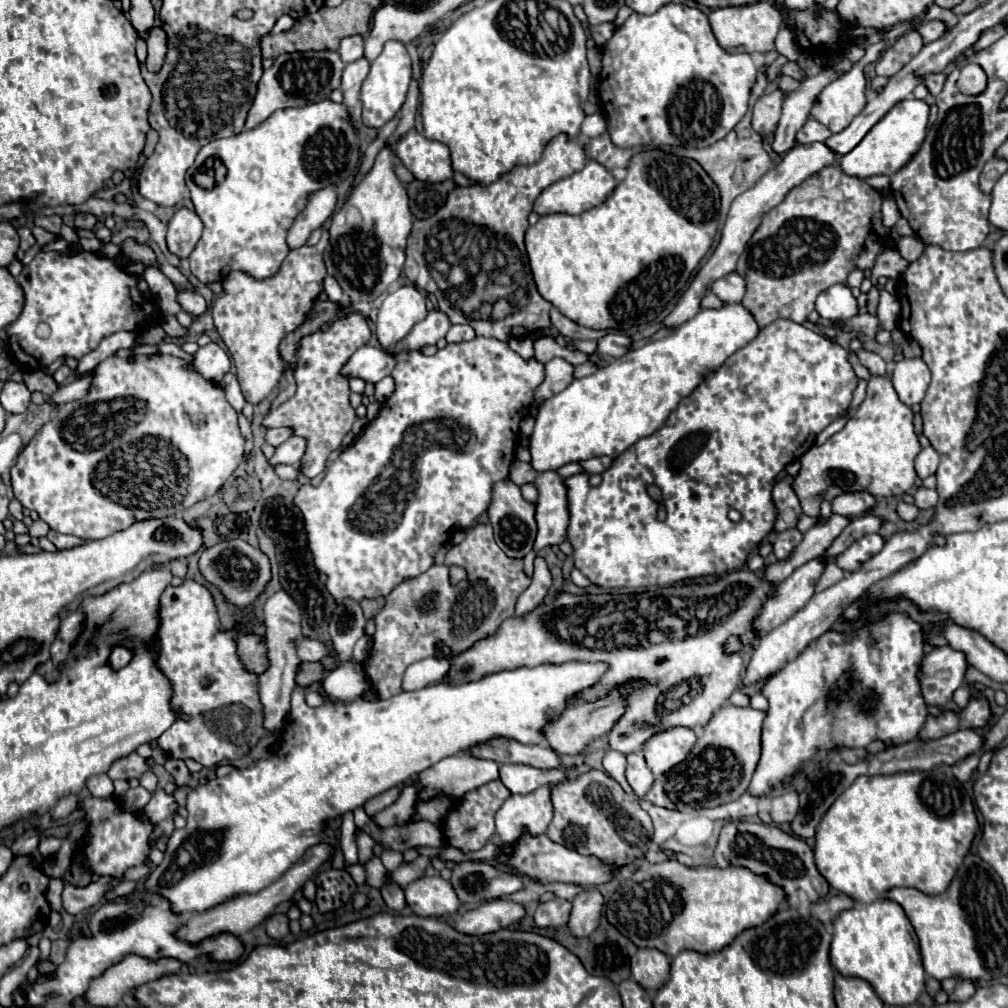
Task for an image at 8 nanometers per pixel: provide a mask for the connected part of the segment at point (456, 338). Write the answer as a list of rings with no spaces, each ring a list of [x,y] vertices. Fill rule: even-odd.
[[[454,324],[454,326],[450,326],[450,330],[446,334],[448,342],[464,342],[464,340],[474,340],[474,338],[476,338],[476,334],[470,328],[470,324]]]

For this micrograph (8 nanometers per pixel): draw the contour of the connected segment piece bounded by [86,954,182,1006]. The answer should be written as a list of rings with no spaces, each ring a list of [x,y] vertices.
[[[130,954],[120,964],[108,968],[100,978],[92,980],[86,1000],[96,1006],[118,1006],[128,990],[152,982],[162,974],[174,974],[180,966],[178,960],[144,960]]]

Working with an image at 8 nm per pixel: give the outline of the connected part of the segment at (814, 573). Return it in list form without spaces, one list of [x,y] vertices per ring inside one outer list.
[[[824,556],[808,560],[796,568],[782,584],[776,586],[770,600],[764,604],[762,614],[756,618],[756,632],[768,634],[772,628],[786,622],[814,596],[814,586],[826,568]]]

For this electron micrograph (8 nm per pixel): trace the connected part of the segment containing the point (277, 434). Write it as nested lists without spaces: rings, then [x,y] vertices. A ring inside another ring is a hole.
[[[272,428],[266,432],[266,442],[270,446],[280,446],[284,440],[288,440],[292,436],[292,432],[288,428]]]

